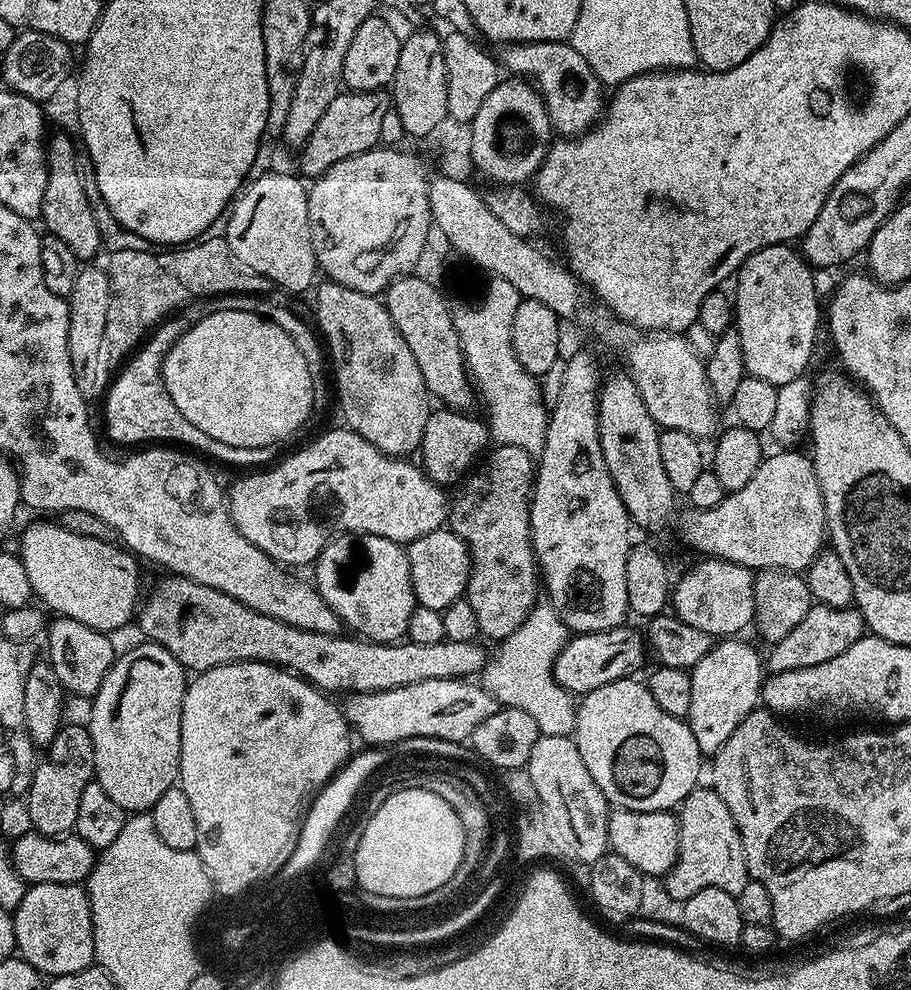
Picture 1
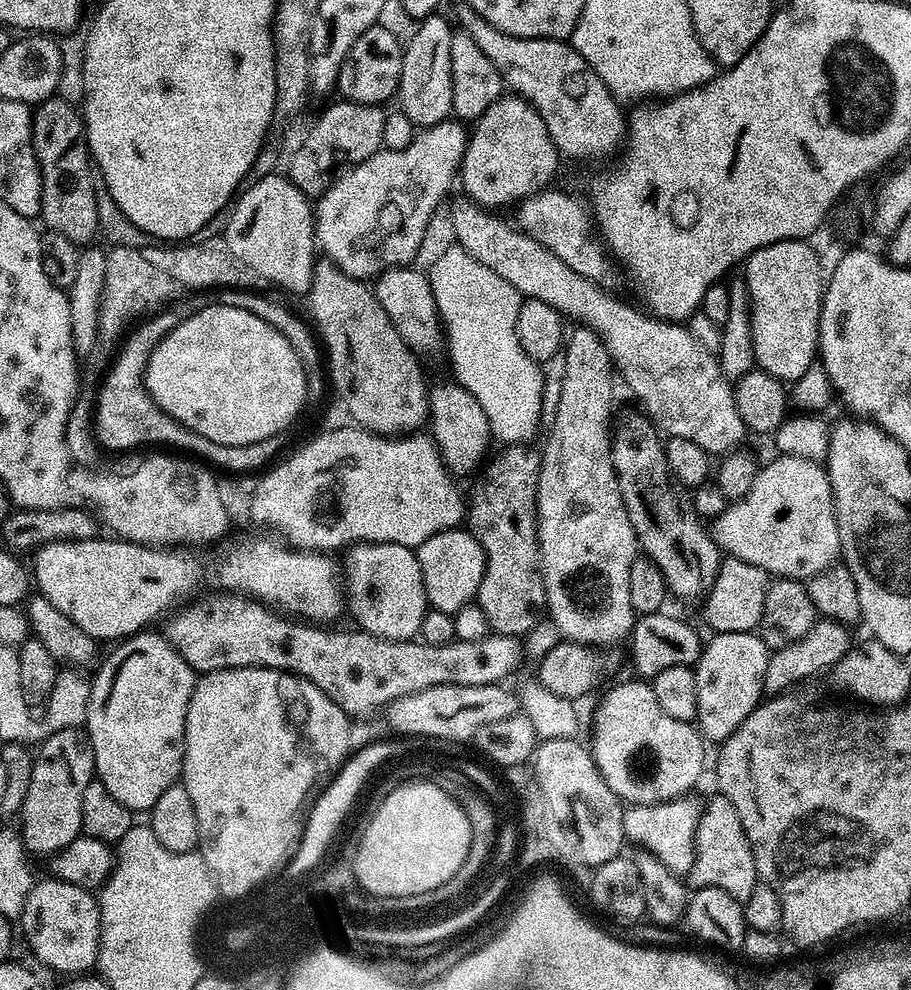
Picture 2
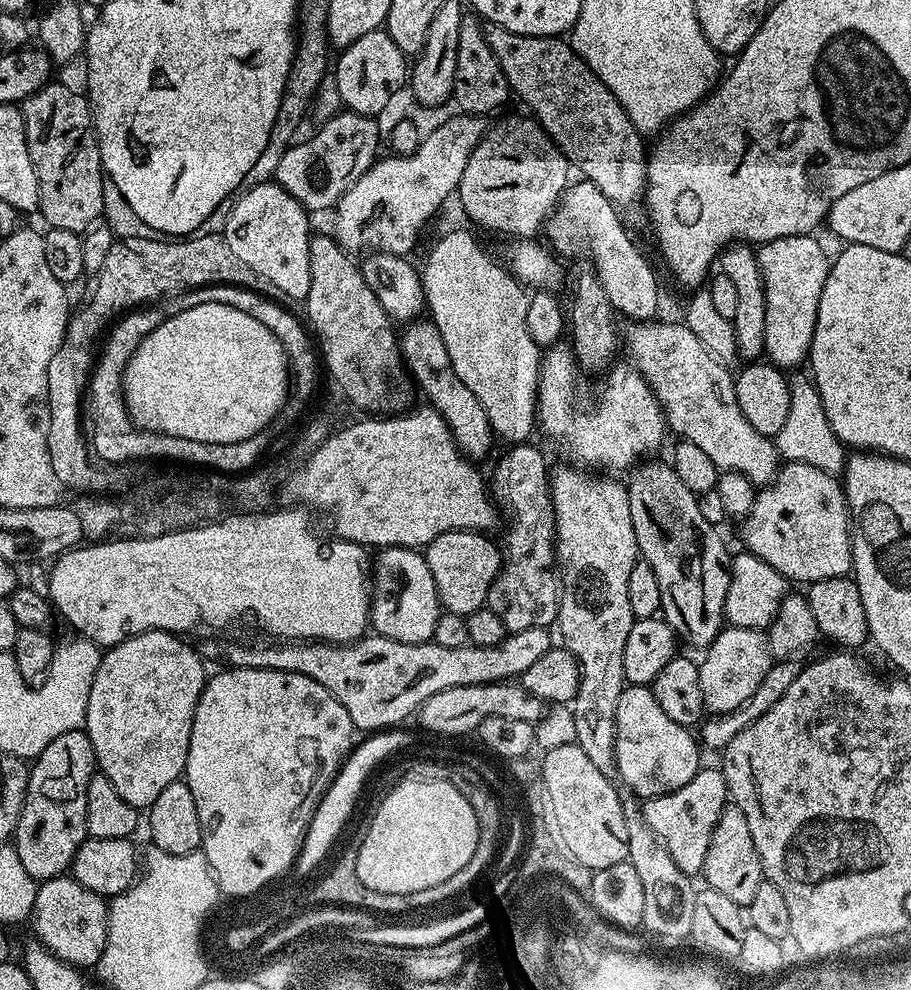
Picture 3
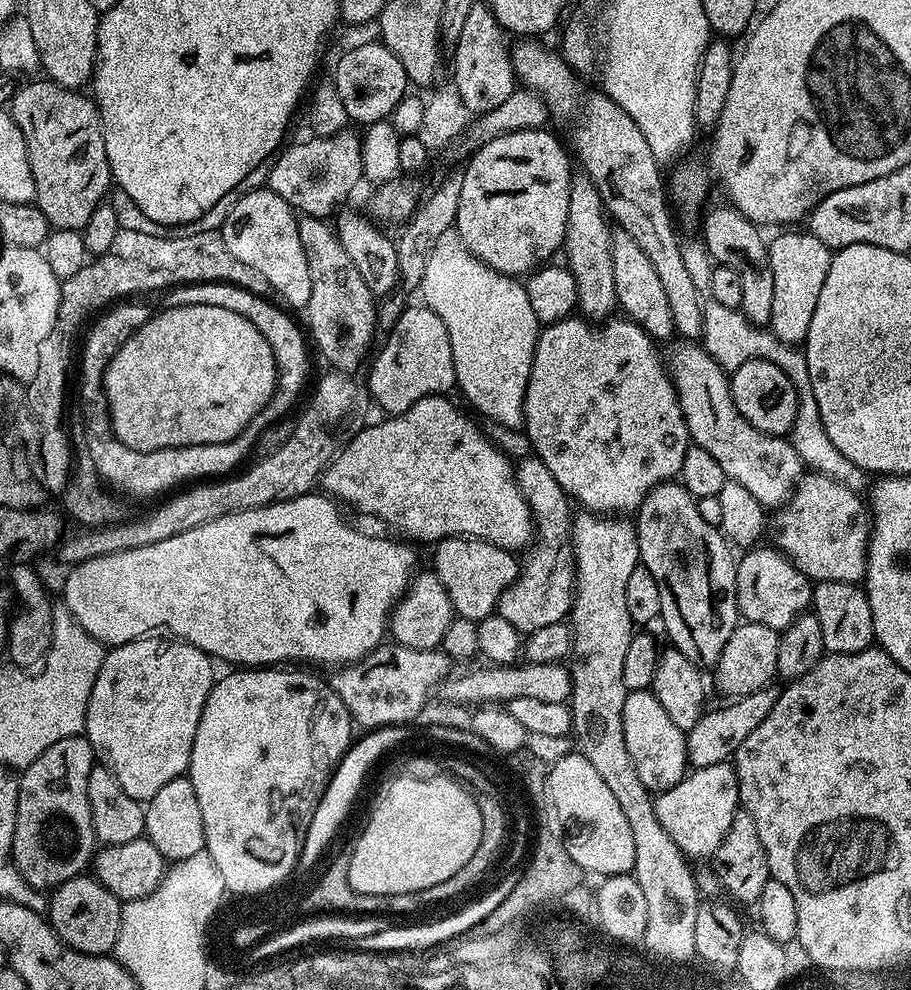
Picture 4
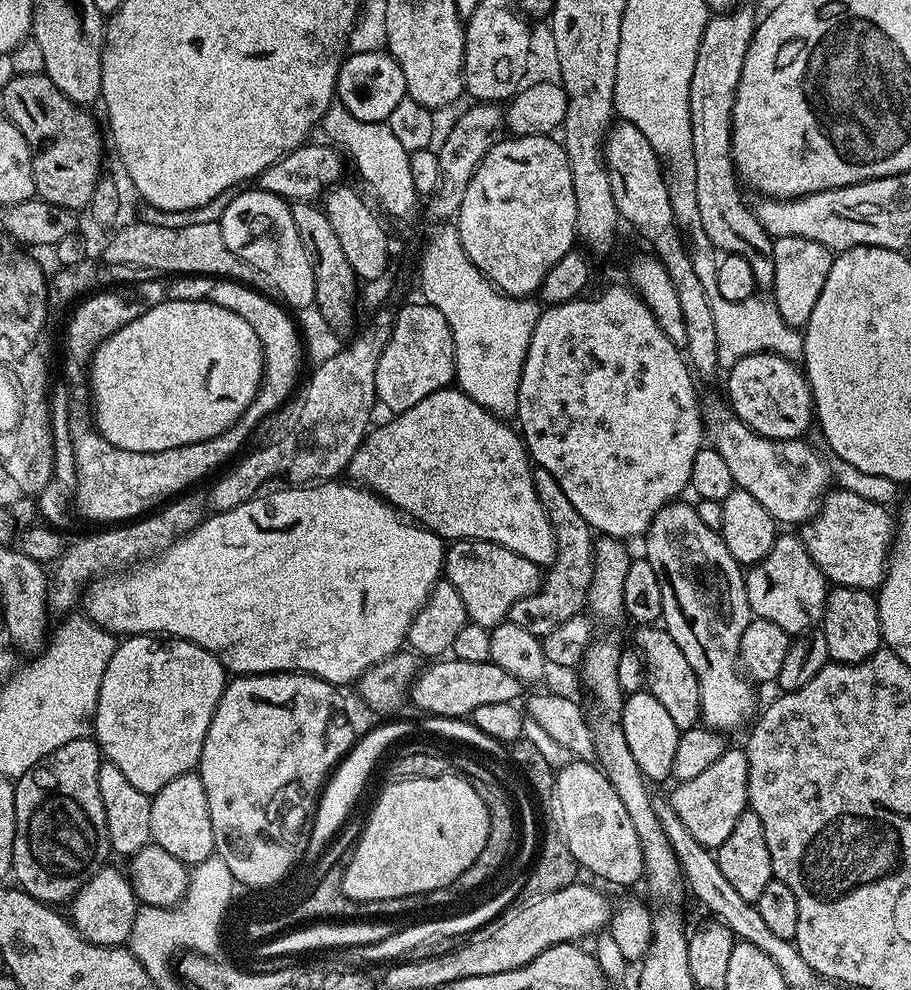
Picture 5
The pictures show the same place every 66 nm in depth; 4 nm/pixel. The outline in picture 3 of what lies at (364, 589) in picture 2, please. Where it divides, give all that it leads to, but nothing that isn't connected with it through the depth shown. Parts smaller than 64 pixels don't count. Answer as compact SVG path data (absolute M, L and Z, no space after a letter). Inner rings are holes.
M382 548L375 553L370 568L370 628L375 635L407 644L429 643L441 611L434 574L417 549Z

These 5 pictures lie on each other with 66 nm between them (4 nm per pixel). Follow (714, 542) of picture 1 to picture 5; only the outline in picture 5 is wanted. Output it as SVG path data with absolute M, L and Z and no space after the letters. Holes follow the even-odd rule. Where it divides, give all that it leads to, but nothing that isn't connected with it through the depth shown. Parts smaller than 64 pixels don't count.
M843 490L829 491L820 501L815 516L803 525L802 539L818 570L822 570L833 585L879 589L894 539L894 516L888 511L883 504L875 504Z

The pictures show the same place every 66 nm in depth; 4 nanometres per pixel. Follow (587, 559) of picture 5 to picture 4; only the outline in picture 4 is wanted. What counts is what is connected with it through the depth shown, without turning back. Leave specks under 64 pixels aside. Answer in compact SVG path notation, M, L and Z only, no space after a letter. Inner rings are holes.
M528 454L521 464L519 461L515 465L515 470L520 481L520 489L524 491L524 497L527 498L535 523L538 525L538 539L534 546L529 547L523 553L518 578L502 594L496 612L502 618L506 618L506 622L514 625L514 630L527 634L534 630L542 630L542 626L554 626L567 621L572 611L572 601L576 590L576 555L572 549L574 504L568 493L562 490L562 486L558 486L558 478L554 478L554 474L546 470L546 462L542 462L535 454Z

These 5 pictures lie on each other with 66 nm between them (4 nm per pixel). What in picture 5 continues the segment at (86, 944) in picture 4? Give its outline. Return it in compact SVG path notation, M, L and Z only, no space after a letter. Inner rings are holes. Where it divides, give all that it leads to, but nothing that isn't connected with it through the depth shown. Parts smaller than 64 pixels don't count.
M112 867L101 868L100 873L90 882L86 882L86 886L82 886L82 890L78 890L78 894L72 897L70 919L72 925L78 930L78 934L82 934L82 938L98 946L119 948L127 945L132 939L132 927L138 911L138 901L131 879L121 869L120 873L118 869Z

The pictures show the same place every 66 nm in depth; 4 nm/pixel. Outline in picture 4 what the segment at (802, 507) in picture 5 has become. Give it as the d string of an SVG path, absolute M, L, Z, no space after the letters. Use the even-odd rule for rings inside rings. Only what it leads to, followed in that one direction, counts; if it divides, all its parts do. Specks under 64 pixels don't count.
M676 343L680 344L673 346L669 356L667 353L666 367L668 375L672 377L672 384L676 388L676 396L680 400L680 409L688 427L691 443L695 447L707 450L717 460L718 466L722 466L728 478L738 482L738 486L746 486L746 490L750 490L750 494L754 494L754 498L758 498L760 504L772 510L787 504L806 472L806 465L798 454L798 450L794 450L791 439L771 436L750 426L750 422L742 418L738 406L734 406L729 373L720 368L718 362L714 362L714 358L710 358L708 351L699 343Z

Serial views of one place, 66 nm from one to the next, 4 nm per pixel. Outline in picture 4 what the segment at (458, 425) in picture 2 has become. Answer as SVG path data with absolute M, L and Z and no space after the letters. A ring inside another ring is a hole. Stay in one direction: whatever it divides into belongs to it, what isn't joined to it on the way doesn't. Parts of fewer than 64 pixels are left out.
M425 304L407 305L403 310L402 316L398 318L396 326L387 333L386 344L377 354L366 379L366 385L370 391L373 403L385 411L387 415L395 415L397 412L404 411L407 405L414 399L416 389L421 395L447 395L456 388L456 375L454 374L454 354L450 345L450 336L446 331L446 326L442 323L442 318L438 317Z

